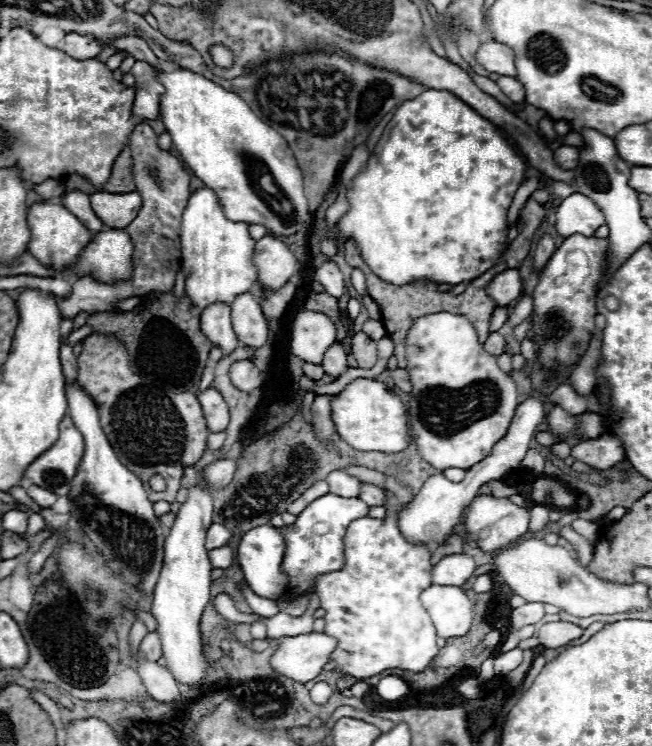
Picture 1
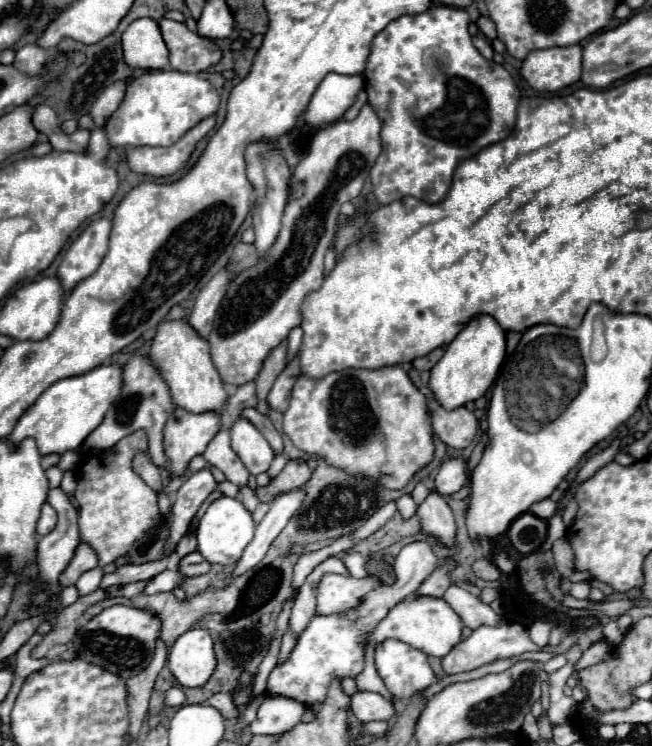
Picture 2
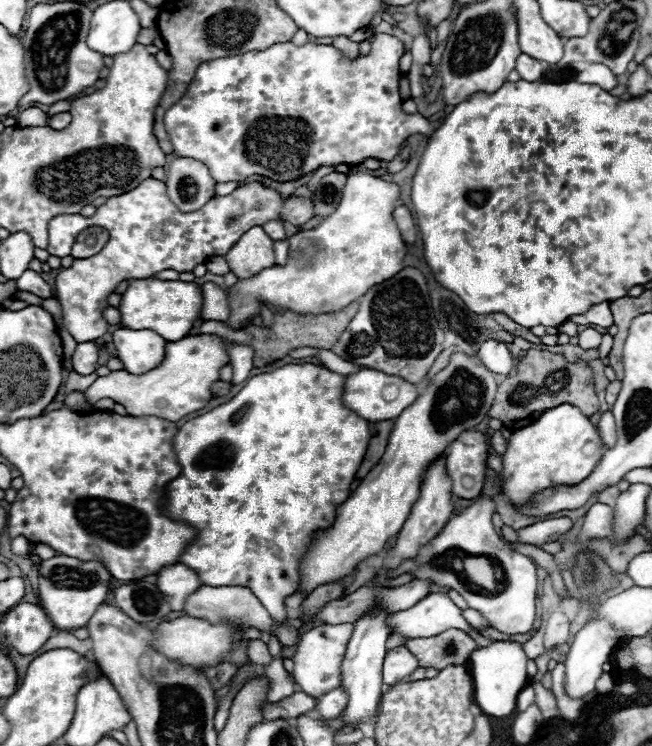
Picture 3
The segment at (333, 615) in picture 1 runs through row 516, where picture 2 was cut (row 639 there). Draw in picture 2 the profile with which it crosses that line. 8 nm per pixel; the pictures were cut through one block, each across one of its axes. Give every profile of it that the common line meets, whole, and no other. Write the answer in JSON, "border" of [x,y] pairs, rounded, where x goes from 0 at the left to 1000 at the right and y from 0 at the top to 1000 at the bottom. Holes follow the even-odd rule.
{"border":[[[595,855],[577,863],[574,887],[595,928],[607,938],[626,938],[672,914],[656,890],[656,879],[613,858]]]}

